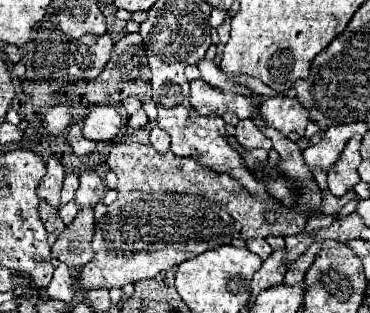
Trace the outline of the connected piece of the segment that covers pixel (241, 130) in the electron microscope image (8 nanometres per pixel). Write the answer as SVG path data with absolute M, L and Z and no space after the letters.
M246 119L246 121L240 121L238 127L236 127L236 141L246 147L246 149L256 149L256 147L262 147L266 151L272 149L272 141L254 125L252 119Z

